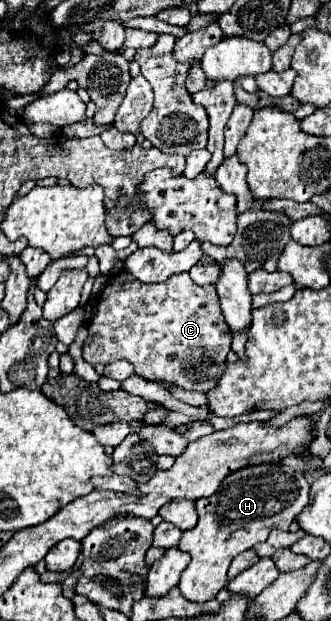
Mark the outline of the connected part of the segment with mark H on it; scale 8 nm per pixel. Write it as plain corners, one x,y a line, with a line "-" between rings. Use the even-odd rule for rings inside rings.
261,464
247,466
231,472
225,478
225,486
211,498
197,500
199,522
193,530
183,532
179,550
191,554
189,566
181,574
179,590
189,602
207,602
217,596
221,588
227,586
227,570
231,560
265,542
265,520
289,520
289,514
297,514
297,506
287,496
275,494
299,494
299,512
309,504
309,482
303,472
295,472
281,464

